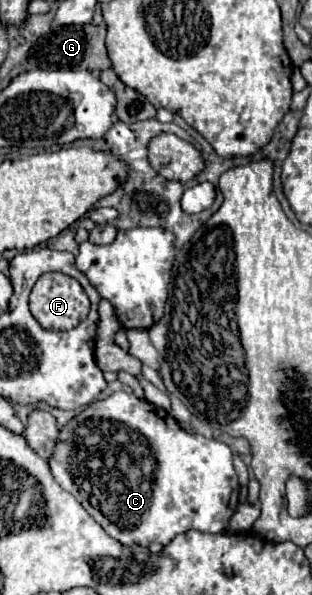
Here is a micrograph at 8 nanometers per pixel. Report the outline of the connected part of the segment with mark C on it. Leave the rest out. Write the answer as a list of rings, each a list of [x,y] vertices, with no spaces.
[[[114,392],[104,400],[92,402],[88,408],[84,408],[80,414],[76,414],[60,430],[60,436],[56,440],[56,446],[54,446],[54,452],[52,452],[50,460],[48,460],[48,464],[50,464],[50,470],[52,470],[54,478],[56,478],[56,482],[84,506],[84,510],[108,532],[108,536],[112,536],[114,540],[118,540],[118,542],[122,542],[126,546],[132,546],[132,544],[150,546],[152,542],[160,542],[160,544],[166,546],[174,536],[178,536],[182,532],[188,532],[188,530],[200,530],[200,532],[208,532],[208,534],[224,532],[228,522],[230,522],[230,518],[232,518],[232,514],[238,508],[240,484],[238,484],[238,478],[236,478],[236,472],[234,472],[234,466],[232,466],[232,450],[226,444],[222,444],[222,442],[218,442],[214,438],[208,440],[202,434],[184,432],[168,412],[164,412],[162,408],[152,406],[146,400],[136,398],[132,392]]]

